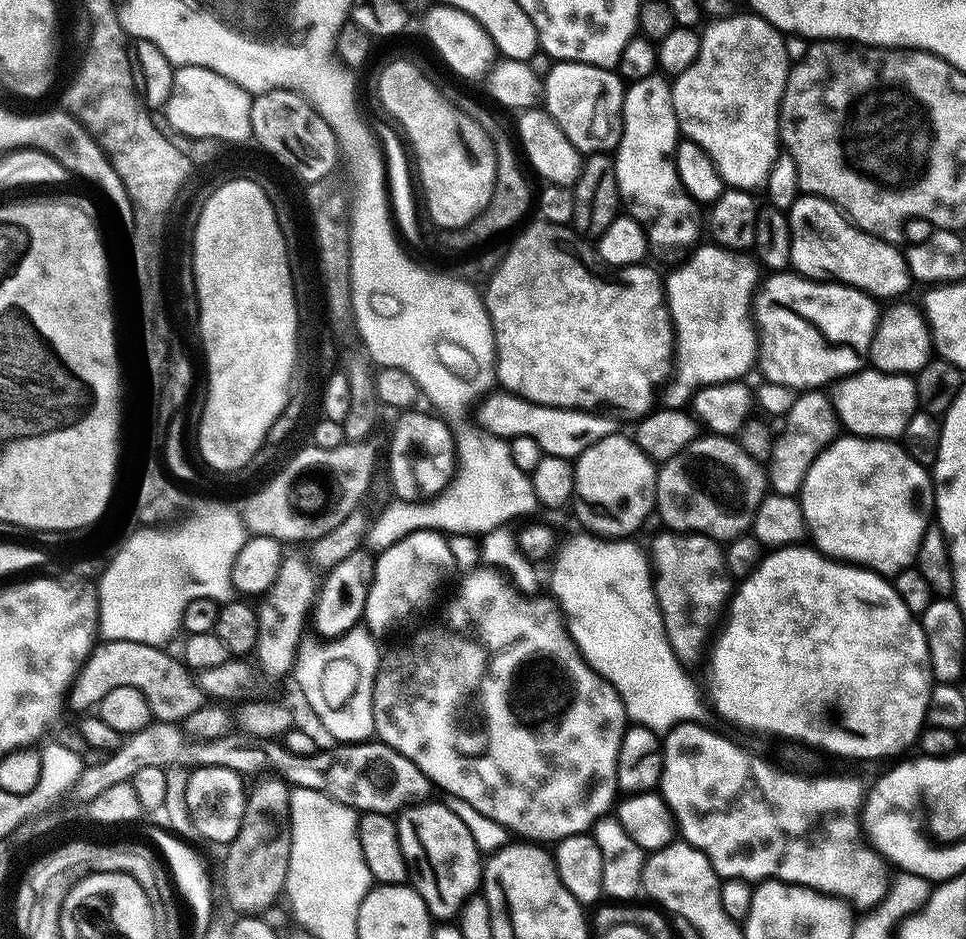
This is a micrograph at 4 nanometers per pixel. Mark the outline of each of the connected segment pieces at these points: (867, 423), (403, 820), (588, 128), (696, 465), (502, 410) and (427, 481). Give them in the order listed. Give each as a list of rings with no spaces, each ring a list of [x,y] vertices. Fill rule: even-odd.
[[[868,366],[853,376],[843,376],[831,385],[830,395],[841,429],[853,436],[866,436],[870,440],[895,441],[903,437],[906,422],[918,411],[916,382],[912,376],[899,376],[878,372]]]
[[[447,803],[432,804],[413,804],[411,808],[404,809],[395,817],[396,829],[398,830],[398,842],[402,846],[402,854],[408,863],[408,875],[411,887],[426,902],[428,913],[431,914],[433,921],[452,922],[459,917],[472,896],[477,895],[478,889],[482,884],[482,853],[480,847],[470,838],[470,830],[466,830],[466,822],[454,814],[454,810],[448,808]]]
[[[561,60],[553,63],[544,81],[542,107],[544,111],[558,122],[558,130],[574,142],[576,149],[582,154],[612,154],[615,153],[618,142],[622,138],[622,102],[624,101],[625,81],[620,79],[619,72],[610,68],[599,68],[582,62]]]
[[[700,434],[686,450],[674,454],[674,458],[663,461],[656,474],[655,515],[669,532],[697,532],[711,540],[727,542],[745,535],[754,522],[754,514],[764,501],[770,485],[761,461],[750,458],[746,450],[733,437],[715,434]]]
[[[503,390],[493,391],[486,396],[479,405],[478,416],[479,412],[479,423],[490,434],[505,438],[532,438],[543,455],[571,461],[575,461],[576,457],[582,454],[582,450],[594,446],[594,442],[602,442],[602,438],[613,435],[614,432],[611,415],[582,408],[551,408]]]
[[[401,411],[392,428],[392,453],[388,456],[388,472],[396,483],[395,495],[400,500],[435,498],[439,492],[441,495],[448,488],[456,474],[456,436],[448,429],[451,427],[431,411],[418,411]]]

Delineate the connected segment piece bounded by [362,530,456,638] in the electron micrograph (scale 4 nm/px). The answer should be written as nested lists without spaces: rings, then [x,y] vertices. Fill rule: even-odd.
[[[414,532],[377,555],[376,570],[362,619],[373,636],[383,638],[399,620],[426,607],[435,598],[436,591],[443,586],[444,579],[451,574],[456,556],[448,545],[449,537],[441,532]]]

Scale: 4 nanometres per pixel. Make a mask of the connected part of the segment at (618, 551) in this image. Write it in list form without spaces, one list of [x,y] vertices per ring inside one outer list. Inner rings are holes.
[[[583,535],[570,537],[565,546],[563,543],[555,553],[551,561],[550,592],[564,613],[568,632],[584,656],[584,661],[597,674],[609,680],[614,690],[618,690],[622,706],[632,724],[641,724],[657,734],[667,734],[679,724],[707,721],[709,709],[706,704],[704,709],[695,682],[684,673],[687,672],[685,665],[674,655],[666,638],[666,626],[656,601],[652,569],[645,549],[643,552],[632,538],[610,540],[602,536]]]

